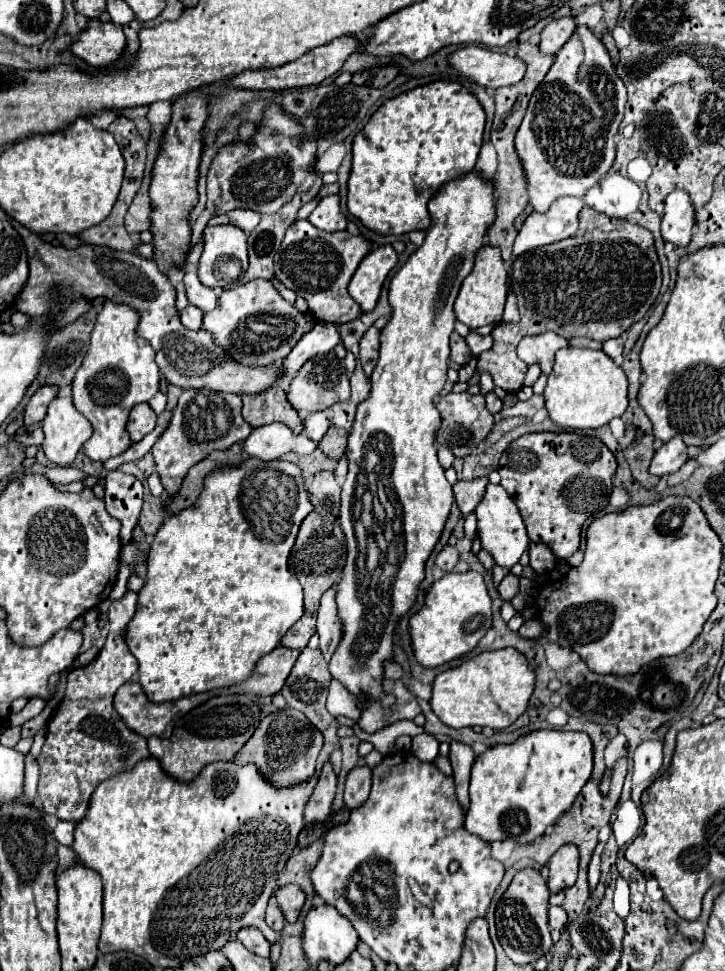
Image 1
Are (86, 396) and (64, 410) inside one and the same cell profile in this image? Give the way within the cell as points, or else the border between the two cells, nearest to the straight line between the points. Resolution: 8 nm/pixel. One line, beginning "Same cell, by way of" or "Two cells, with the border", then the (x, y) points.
Two cells, with the border (71, 395), (76, 410), (88, 418), (93, 428), (92, 437), (82, 446), (81, 451)

